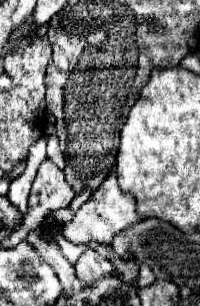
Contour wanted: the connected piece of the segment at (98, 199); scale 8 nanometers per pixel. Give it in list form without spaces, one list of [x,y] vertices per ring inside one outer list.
[[[111,173],[103,185],[91,195],[91,199],[81,205],[81,209],[75,213],[75,217],[65,223],[65,229],[63,229],[63,237],[71,243],[91,243],[91,241],[97,241],[101,245],[105,245],[109,251],[115,253],[111,241],[117,233],[129,229],[131,225],[135,225],[137,221],[141,221],[141,215],[135,211],[135,201],[129,193],[121,193],[119,185],[117,185],[117,177]]]

